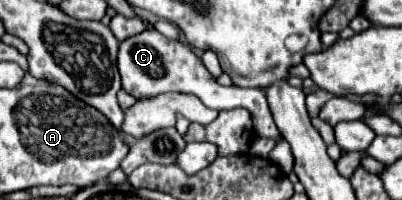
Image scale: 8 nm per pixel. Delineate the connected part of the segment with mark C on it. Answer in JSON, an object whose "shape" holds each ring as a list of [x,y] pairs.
{"shape":[[[143,31],[137,33],[125,41],[121,41],[119,45],[119,57],[117,57],[117,67],[121,73],[121,83],[123,89],[131,95],[135,95],[137,99],[145,99],[151,95],[159,95],[159,93],[193,93],[199,95],[199,99],[215,111],[223,111],[223,109],[237,109],[243,107],[251,113],[253,117],[253,125],[259,137],[275,137],[275,141],[279,141],[279,145],[275,145],[275,149],[269,153],[269,159],[279,165],[279,169],[283,169],[283,173],[291,173],[293,171],[293,155],[291,155],[291,147],[287,145],[287,141],[281,137],[277,125],[273,123],[271,111],[269,111],[269,103],[267,103],[267,93],[261,87],[255,89],[241,89],[241,87],[221,87],[211,73],[203,67],[201,59],[185,45],[181,45],[179,41],[171,41],[167,37],[163,37],[159,31]]]}

